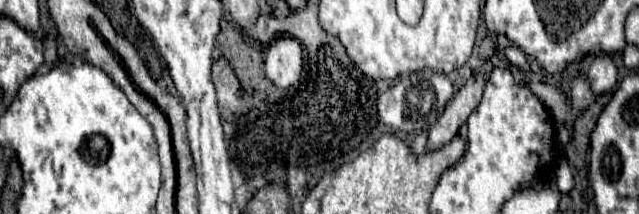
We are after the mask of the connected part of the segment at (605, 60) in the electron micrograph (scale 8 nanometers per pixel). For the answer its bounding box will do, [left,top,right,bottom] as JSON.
[588,56,618,94]

